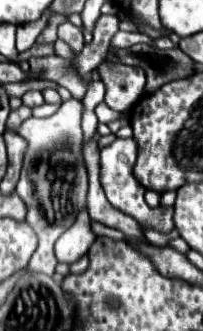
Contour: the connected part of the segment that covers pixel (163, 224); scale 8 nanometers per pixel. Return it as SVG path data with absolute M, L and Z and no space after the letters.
M133 137L131 139L115 139L109 147L101 149L101 187L105 191L105 197L121 213L131 215L139 223L149 225L161 233L163 231L169 233L173 229L173 207L163 211L161 207L151 209L145 203L145 199L143 199L145 189L141 189L141 185L137 185L137 179L133 177L133 161L135 159L137 159L137 143L133 141Z

